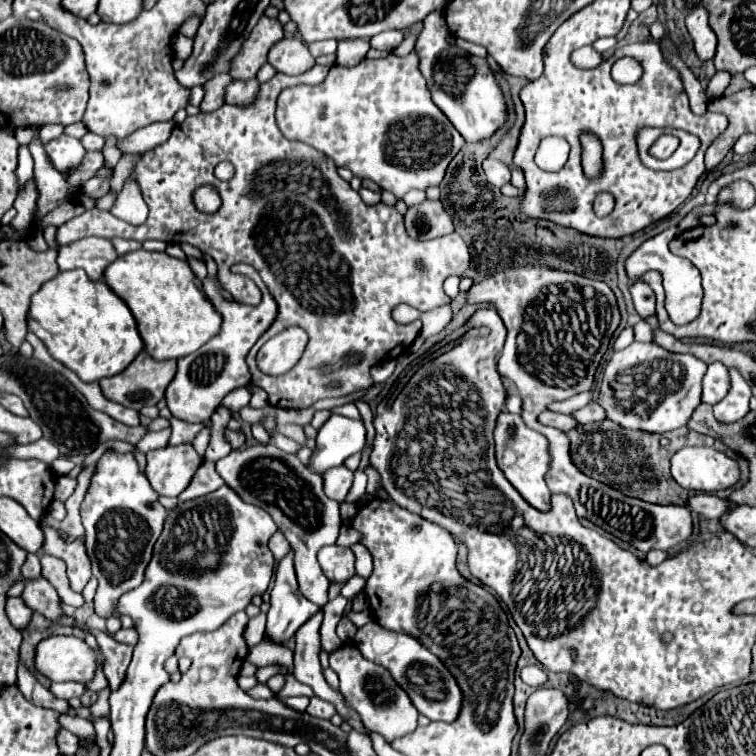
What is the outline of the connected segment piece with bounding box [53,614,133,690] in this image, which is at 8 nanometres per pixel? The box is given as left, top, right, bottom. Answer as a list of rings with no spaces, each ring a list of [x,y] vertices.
[[[61,614],[59,620],[53,620],[53,622],[61,624],[61,626],[81,628],[83,632],[91,632],[97,638],[97,644],[99,644],[101,654],[103,654],[103,672],[105,672],[105,676],[109,680],[111,690],[117,690],[121,686],[123,678],[125,678],[125,668],[129,668],[133,646],[117,642],[111,634],[95,630],[95,628],[89,628],[87,624],[81,624],[81,622],[77,622],[75,618],[71,618],[67,614]]]

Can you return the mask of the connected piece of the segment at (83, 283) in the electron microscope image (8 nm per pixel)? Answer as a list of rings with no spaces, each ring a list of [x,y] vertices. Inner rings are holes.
[[[81,270],[59,272],[55,278],[45,282],[41,290],[31,296],[27,318],[29,318],[29,332],[33,332],[47,346],[49,354],[57,362],[73,370],[83,382],[93,382],[119,374],[143,350],[143,340],[137,332],[135,318],[127,308],[127,304],[119,296],[115,296],[105,282],[101,280],[93,282]]]

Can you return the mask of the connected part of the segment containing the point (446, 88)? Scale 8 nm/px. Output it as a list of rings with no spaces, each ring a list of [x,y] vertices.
[[[431,12],[423,20],[423,30],[415,46],[415,50],[421,56],[421,72],[433,94],[433,102],[449,118],[449,122],[465,138],[465,142],[475,144],[485,138],[491,138],[499,128],[505,126],[507,102],[487,60],[471,56],[457,46],[449,46],[445,38],[447,38],[447,24],[443,14]]]

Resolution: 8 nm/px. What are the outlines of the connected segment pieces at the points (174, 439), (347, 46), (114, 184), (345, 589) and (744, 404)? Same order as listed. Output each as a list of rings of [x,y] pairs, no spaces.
[[[171,418],[171,440],[169,444],[181,444],[181,442],[191,442],[195,438],[195,434],[203,428],[203,424],[191,424],[191,422],[185,422],[185,420],[179,420],[179,418]]]
[[[343,40],[337,48],[337,64],[341,66],[357,66],[369,50],[367,40]]]
[[[122,154],[121,159],[114,168],[114,173],[110,181],[110,191],[119,193],[122,190],[125,181],[133,172],[133,168],[141,156],[142,154]]]
[[[355,574],[342,587],[340,594],[348,600],[354,598],[365,587],[366,581]]]
[[[731,368],[729,398],[715,404],[715,418],[721,422],[733,422],[745,416],[749,410],[749,386],[737,368]]]

